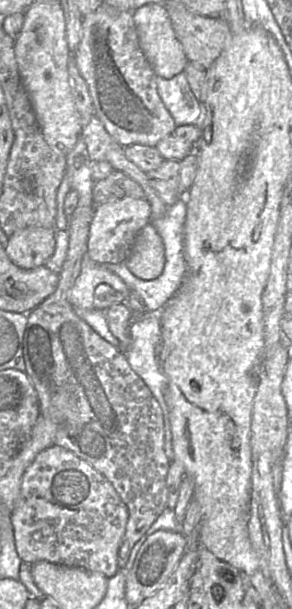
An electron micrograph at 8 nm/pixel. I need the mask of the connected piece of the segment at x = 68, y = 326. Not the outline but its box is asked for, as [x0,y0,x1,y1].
[23,206,170,568]

